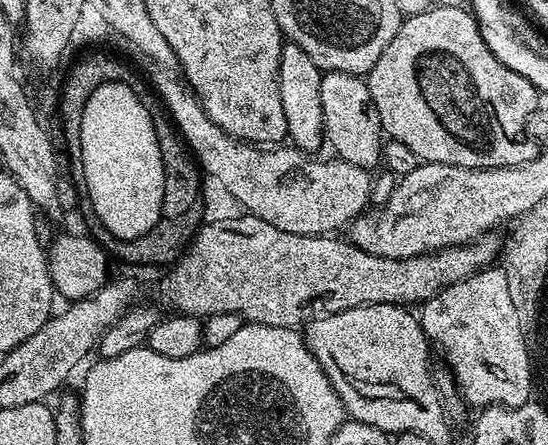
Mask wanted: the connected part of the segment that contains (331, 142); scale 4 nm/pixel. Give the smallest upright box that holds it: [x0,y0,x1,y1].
[321,72,383,171]

